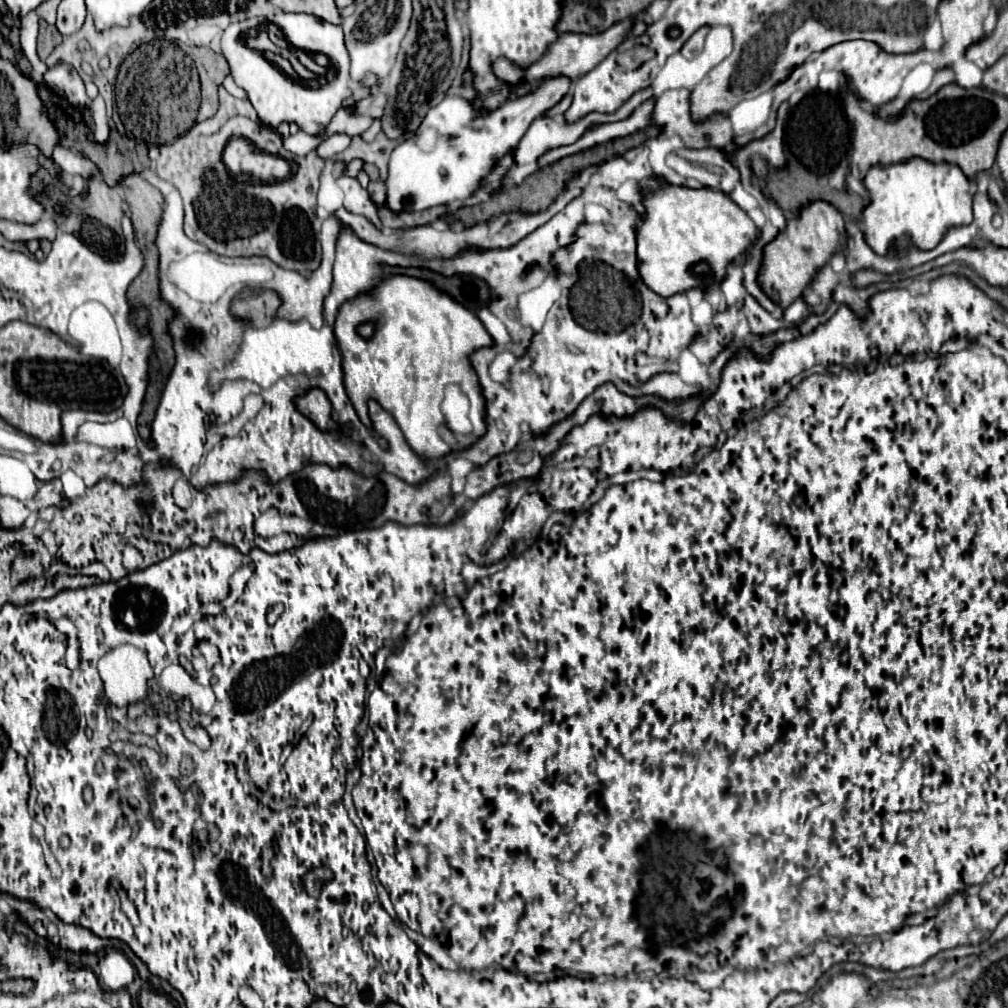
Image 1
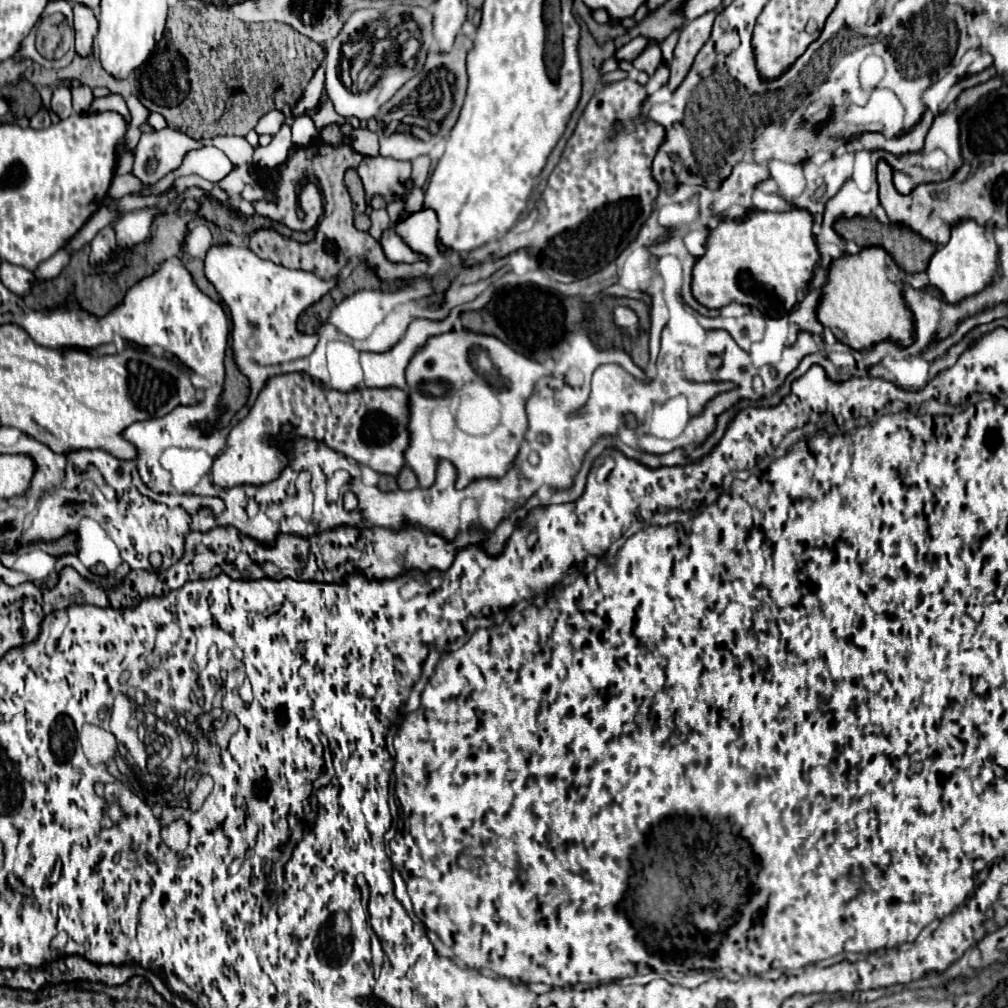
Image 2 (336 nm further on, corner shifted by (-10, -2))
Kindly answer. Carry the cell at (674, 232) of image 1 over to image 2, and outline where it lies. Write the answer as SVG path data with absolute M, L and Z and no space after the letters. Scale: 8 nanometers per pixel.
M752 209L744 221L720 221L718 227L710 229L706 239L706 253L696 261L692 269L692 295L698 303L708 309L720 309L730 301L758 307L766 317L788 315L796 303L796 293L806 289L816 259L818 247L812 237L812 215L804 209L790 211L758 211Z

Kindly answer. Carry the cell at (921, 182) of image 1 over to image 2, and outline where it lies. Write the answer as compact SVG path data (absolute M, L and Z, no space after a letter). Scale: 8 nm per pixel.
M964 219L952 225L950 241L932 255L926 273L930 283L946 297L948 303L958 303L960 299L982 291L988 281L992 281L996 273L996 259L998 245L994 241L994 235L988 229L980 227L976 221Z

